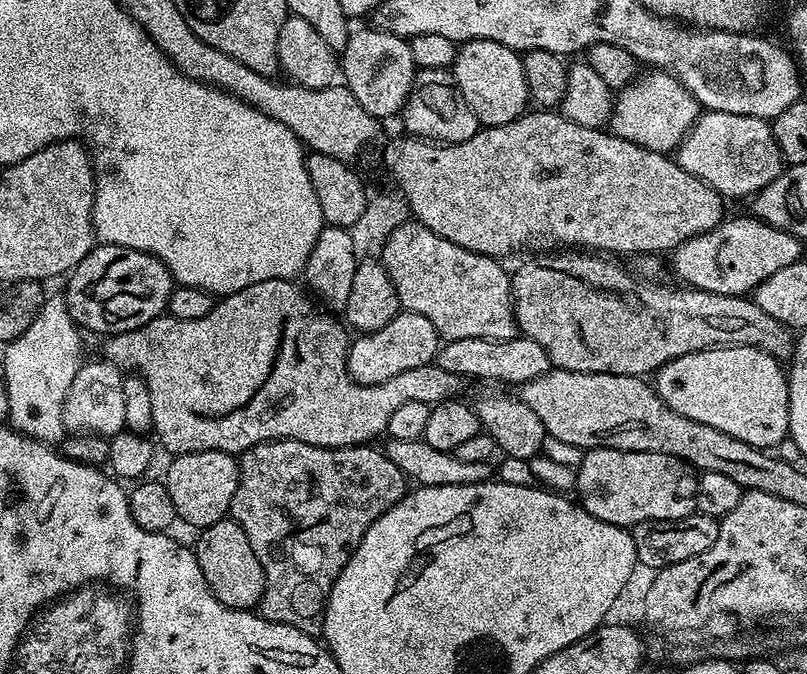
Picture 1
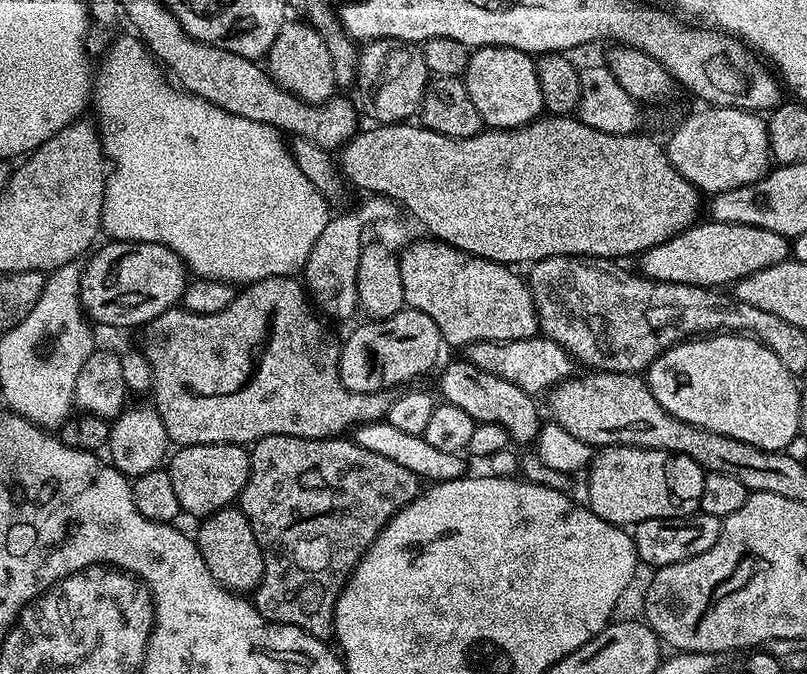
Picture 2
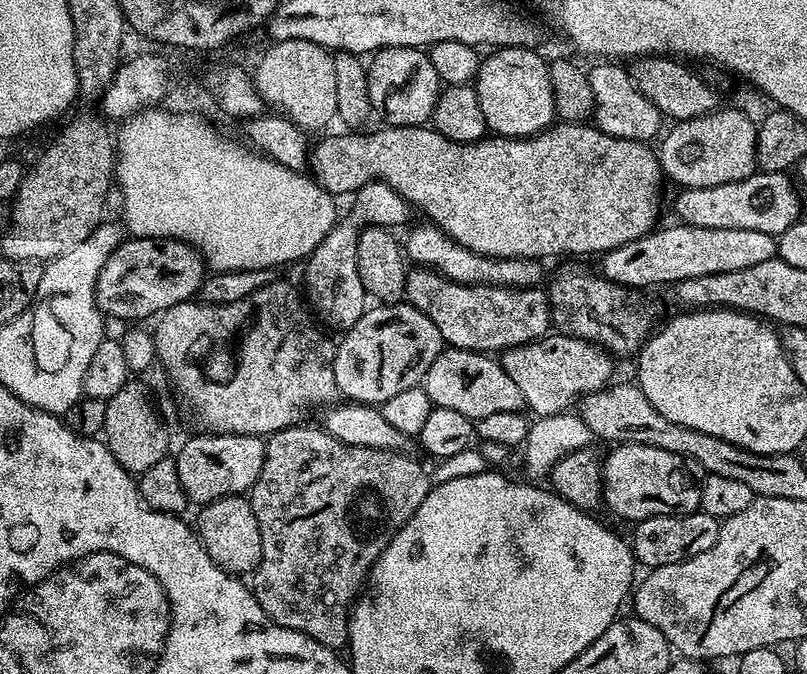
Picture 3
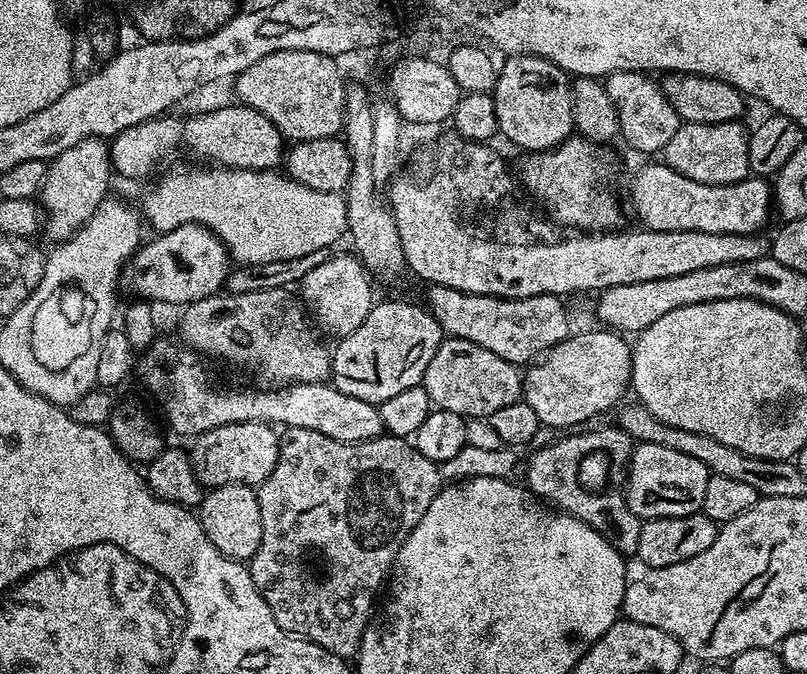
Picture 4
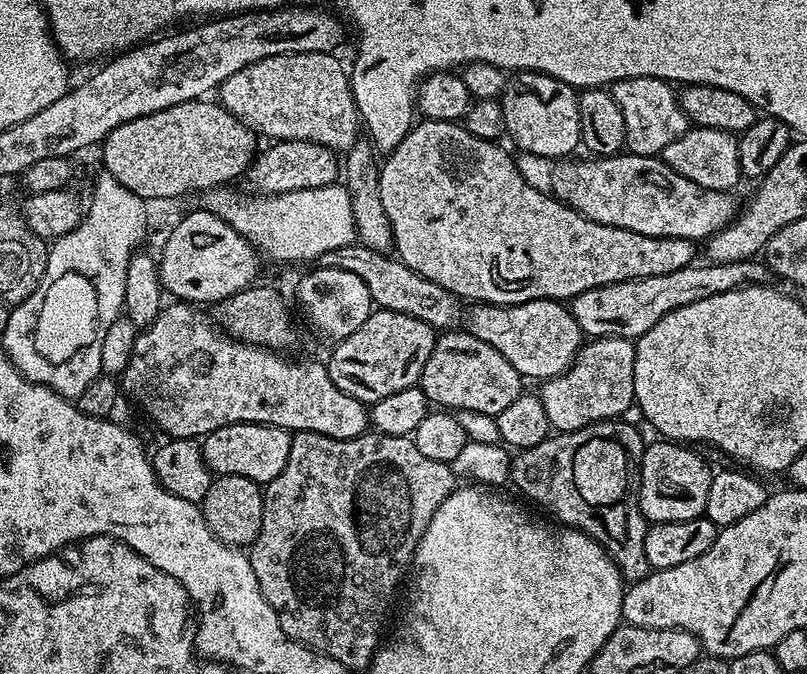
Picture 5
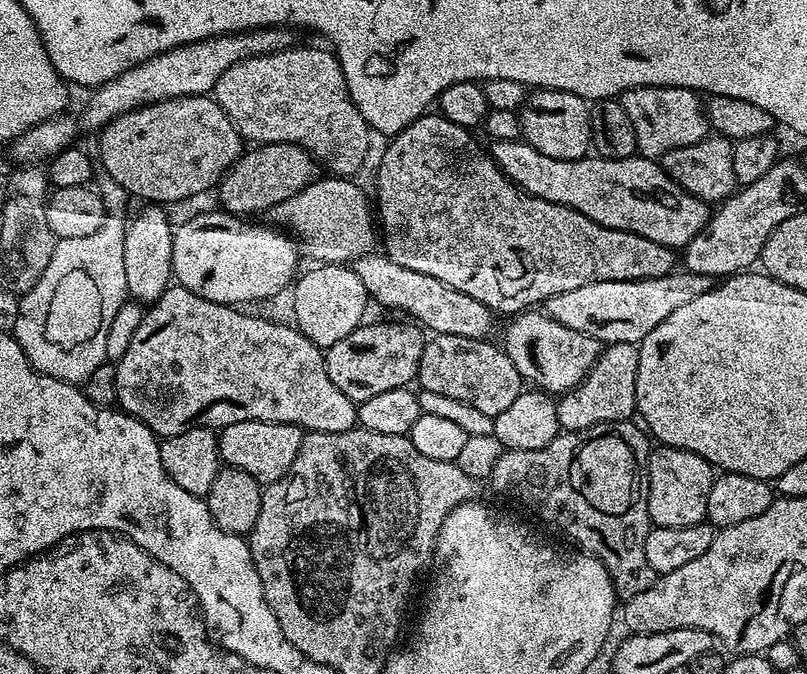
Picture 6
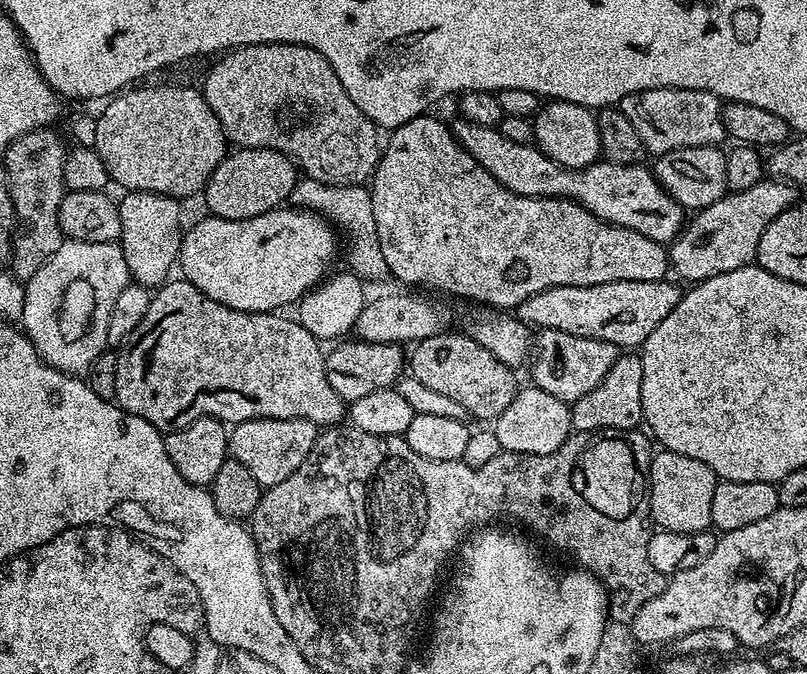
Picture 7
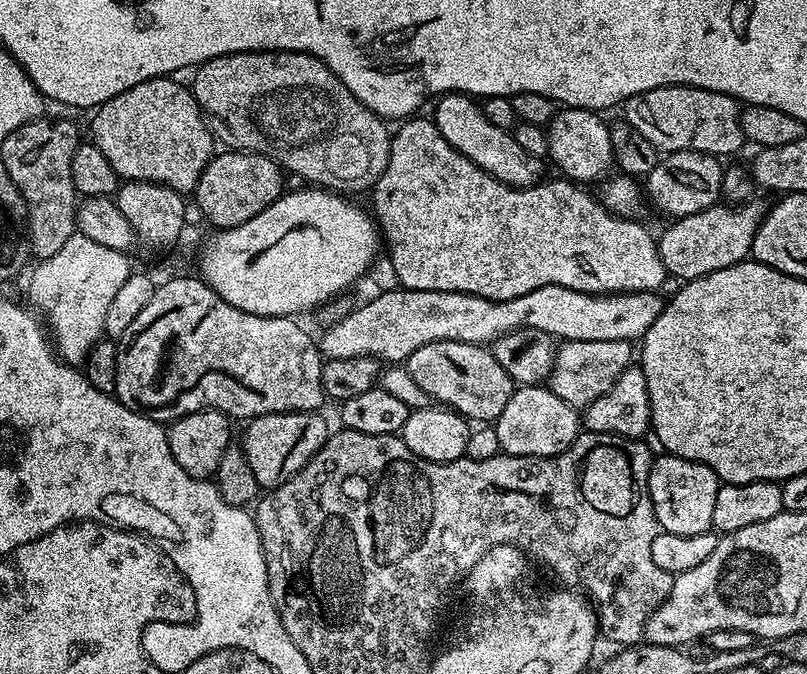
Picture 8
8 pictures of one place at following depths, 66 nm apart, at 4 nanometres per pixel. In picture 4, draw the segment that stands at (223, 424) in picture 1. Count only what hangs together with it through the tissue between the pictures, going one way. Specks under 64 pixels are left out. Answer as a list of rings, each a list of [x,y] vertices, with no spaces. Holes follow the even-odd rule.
[[[275,288],[274,290],[254,290],[254,294],[207,296],[187,305],[181,311],[184,313],[180,316],[180,336],[188,343],[189,349],[205,357],[213,356],[214,359],[225,360],[226,363],[233,364],[244,372],[253,372],[264,383],[261,385],[323,384],[332,375],[332,357],[329,349],[324,349],[323,342],[312,333],[313,325],[301,301],[295,296],[296,301],[292,294],[287,288]]]

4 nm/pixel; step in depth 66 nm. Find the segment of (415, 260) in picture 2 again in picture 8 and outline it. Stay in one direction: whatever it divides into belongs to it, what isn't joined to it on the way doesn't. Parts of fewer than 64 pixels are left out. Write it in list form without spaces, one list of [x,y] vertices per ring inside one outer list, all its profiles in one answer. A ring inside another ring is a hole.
[[[569,340],[561,343],[556,350],[552,373],[548,375],[546,384],[562,402],[571,408],[583,410],[594,402],[594,398],[602,398],[614,382],[624,373],[634,360],[634,348],[627,340],[607,340],[606,342],[578,342]]]

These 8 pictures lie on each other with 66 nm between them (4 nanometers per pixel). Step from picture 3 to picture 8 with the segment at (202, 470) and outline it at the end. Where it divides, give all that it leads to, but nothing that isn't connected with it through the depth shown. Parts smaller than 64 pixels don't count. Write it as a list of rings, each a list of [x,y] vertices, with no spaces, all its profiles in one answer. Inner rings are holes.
[[[319,411],[279,412],[255,416],[243,425],[242,447],[246,460],[250,462],[250,470],[254,470],[254,478],[260,483],[261,489],[277,488],[290,476],[298,474],[298,470],[302,470],[302,466],[306,466],[306,462],[310,462],[310,458],[318,454],[330,435],[330,427],[320,415]]]

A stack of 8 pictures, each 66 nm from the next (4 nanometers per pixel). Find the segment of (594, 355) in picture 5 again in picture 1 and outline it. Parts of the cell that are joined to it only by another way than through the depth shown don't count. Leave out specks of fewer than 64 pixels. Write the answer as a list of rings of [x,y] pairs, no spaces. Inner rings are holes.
[[[520,334],[514,340],[487,340],[486,338],[458,338],[447,341],[439,349],[438,363],[450,374],[472,380],[497,380],[500,384],[519,386],[549,371],[550,361],[546,350],[538,342]]]

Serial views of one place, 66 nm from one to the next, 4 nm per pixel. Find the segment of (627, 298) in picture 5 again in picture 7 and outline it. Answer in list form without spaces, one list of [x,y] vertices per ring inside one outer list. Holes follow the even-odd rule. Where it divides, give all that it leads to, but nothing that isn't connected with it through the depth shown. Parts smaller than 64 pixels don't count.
[[[671,279],[655,280],[654,282],[606,282],[598,286],[554,286],[550,290],[542,290],[526,302],[522,302],[514,309],[514,314],[520,321],[537,329],[549,328],[562,330],[562,334],[578,334],[595,340],[605,340],[615,344],[620,350],[636,350],[650,338],[652,331],[678,306],[682,295],[679,283],[671,284]]]

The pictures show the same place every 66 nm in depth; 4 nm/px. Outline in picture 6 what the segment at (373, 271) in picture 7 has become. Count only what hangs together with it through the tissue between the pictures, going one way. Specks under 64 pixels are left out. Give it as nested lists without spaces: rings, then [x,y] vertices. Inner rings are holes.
[[[352,178],[315,180],[306,186],[306,190],[270,209],[270,216],[277,220],[273,220],[277,225],[290,230],[305,257],[313,256],[316,259],[314,261],[325,265],[345,265],[359,256],[371,253],[374,248],[372,243],[378,240],[369,193],[367,196],[356,182]]]

